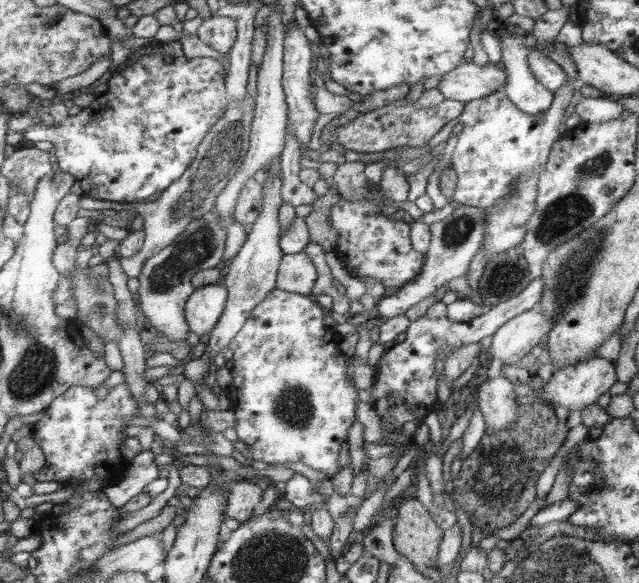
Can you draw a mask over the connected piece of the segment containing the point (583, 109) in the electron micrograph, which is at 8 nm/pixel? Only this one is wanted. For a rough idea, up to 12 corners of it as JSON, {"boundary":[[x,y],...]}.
{"boundary":[[609,96],[581,98],[575,113],[582,121],[619,118],[622,104]]}

